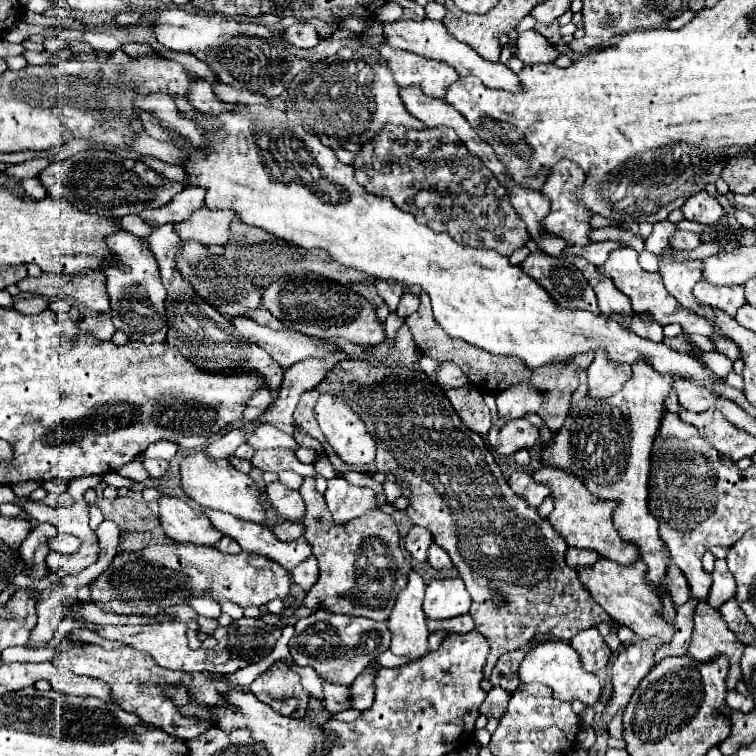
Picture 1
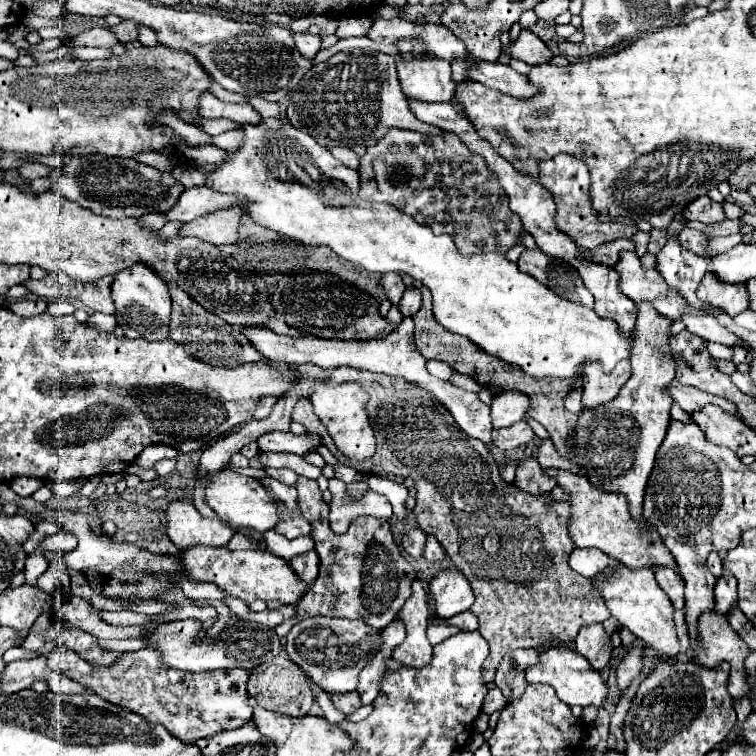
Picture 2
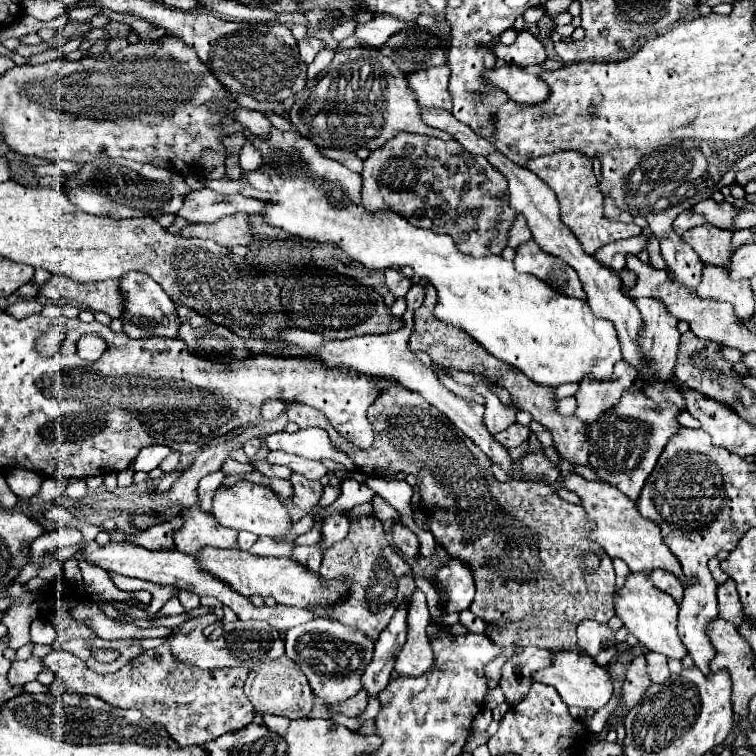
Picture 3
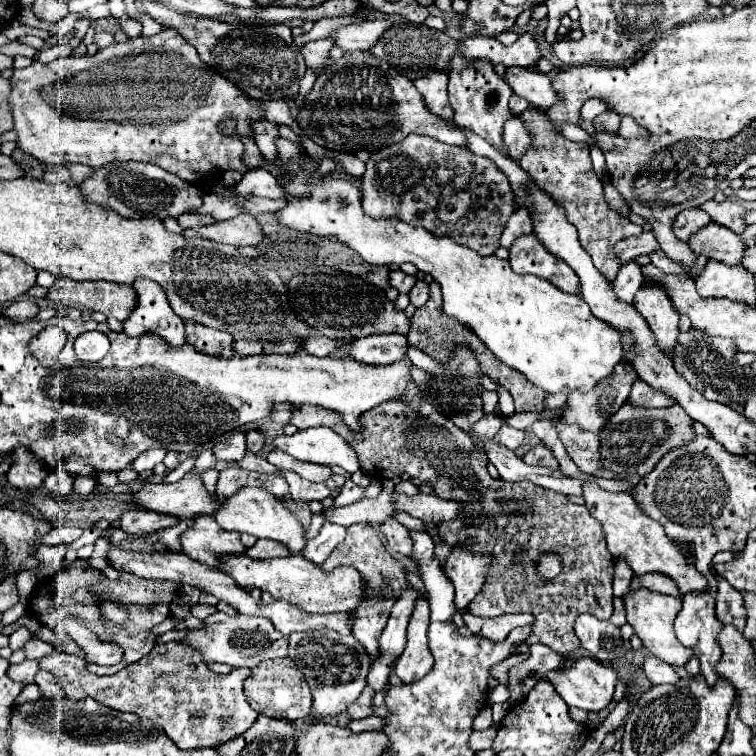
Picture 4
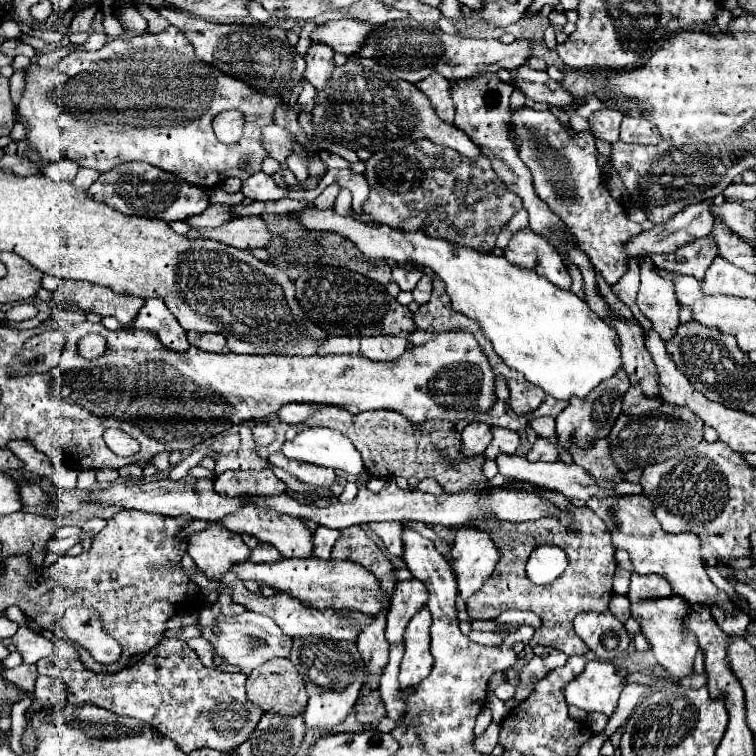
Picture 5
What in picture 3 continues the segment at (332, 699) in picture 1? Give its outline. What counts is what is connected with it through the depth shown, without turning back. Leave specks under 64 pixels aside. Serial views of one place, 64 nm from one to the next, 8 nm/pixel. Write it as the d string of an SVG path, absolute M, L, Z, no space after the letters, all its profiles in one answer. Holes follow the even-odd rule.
M360 690L356 696L352 696L352 700L344 700L344 704L338 704L338 712L342 712L344 716L352 716L356 718L364 708L366 708L366 702L368 702L368 694L364 690Z

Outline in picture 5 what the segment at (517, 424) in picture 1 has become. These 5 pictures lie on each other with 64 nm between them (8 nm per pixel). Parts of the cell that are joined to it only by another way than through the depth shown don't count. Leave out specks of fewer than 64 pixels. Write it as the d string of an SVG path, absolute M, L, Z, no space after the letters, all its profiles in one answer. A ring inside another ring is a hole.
M492 428L492 442L488 444L488 448L484 450L484 456L494 460L500 452L508 452L508 454L514 454L516 448L520 446L520 434L514 432L514 430L508 430L508 428Z

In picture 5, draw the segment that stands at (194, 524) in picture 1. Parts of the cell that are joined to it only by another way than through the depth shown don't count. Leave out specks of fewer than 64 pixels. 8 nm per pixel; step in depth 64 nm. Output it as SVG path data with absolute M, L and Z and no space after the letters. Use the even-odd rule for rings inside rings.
M208 522L204 530L190 534L186 546L196 566L210 578L220 578L232 564L244 562L250 556L250 548L242 542L242 536L226 530L218 522Z

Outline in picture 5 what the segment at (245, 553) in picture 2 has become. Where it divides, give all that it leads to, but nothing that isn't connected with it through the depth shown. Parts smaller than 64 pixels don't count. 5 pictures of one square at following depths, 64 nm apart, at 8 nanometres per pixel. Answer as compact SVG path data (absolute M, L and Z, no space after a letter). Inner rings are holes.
M282 558L278 562L270 564L254 564L246 560L246 564L232 564L230 572L234 572L242 582L258 582L260 586L270 586L276 594L290 594L296 596L296 600L304 600L304 604L320 604L320 608L344 608L344 610L358 610L358 612L368 612L376 614L390 604L390 596L380 588L378 580L364 570L360 564L342 560L342 562L332 562L332 560L318 560L318 558L308 558L308 560L288 560Z

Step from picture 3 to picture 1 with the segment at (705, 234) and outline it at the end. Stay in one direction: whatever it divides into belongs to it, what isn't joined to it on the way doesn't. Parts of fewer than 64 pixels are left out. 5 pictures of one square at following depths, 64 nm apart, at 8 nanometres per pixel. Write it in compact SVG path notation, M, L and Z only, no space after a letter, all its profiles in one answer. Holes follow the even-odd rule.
M676 230L670 236L670 246L678 248L678 250L694 250L700 244L700 236L694 232L684 232L684 230Z

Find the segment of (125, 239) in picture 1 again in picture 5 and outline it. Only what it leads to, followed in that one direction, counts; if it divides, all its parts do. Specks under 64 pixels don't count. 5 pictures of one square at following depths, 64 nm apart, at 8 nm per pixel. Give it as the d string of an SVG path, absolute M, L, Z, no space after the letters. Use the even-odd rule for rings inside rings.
M160 298L146 300L146 304L140 308L136 320L130 324L132 330L150 330L160 336L164 346L176 352L184 352L190 348L186 340L186 332L180 326L180 322L172 316L172 312L166 308L166 304Z

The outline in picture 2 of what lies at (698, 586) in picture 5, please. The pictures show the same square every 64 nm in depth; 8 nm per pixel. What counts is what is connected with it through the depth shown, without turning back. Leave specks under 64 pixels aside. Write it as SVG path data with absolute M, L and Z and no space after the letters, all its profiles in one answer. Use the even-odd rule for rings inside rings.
M544 468L544 472L548 472L548 476L556 476L558 486L570 496L568 504L572 508L572 516L568 520L568 534L570 534L574 546L578 546L578 548L594 546L628 568L642 568L642 566L676 568L676 562L674 562L672 554L668 552L668 548L662 544L658 532L654 528L650 532L642 532L644 524L638 524L630 518L624 496L600 492L598 488L592 488L584 476L578 476L568 470Z

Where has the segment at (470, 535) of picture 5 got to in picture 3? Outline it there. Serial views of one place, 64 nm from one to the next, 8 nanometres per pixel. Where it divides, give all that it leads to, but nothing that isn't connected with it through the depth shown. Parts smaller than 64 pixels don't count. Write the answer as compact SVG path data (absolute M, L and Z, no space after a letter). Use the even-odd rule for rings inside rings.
M448 560L446 566L442 566L434 576L434 586L440 592L448 592L448 608L444 608L446 614L468 610L474 600L474 578L468 566L464 566L458 560Z

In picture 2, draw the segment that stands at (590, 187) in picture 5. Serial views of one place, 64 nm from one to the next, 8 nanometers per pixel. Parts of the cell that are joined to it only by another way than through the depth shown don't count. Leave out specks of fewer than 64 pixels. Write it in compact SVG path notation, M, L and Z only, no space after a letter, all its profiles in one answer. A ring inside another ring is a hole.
M558 154L552 160L540 162L540 184L552 194L554 202L556 202L556 228L560 228L560 232L564 232L566 236L570 236L580 248L596 248L602 242L610 242L616 238L630 238L632 234L638 232L636 226L630 224L618 224L618 222L598 222L596 220L596 212L590 206L590 176L588 176L588 168L582 160L568 156L568 154Z

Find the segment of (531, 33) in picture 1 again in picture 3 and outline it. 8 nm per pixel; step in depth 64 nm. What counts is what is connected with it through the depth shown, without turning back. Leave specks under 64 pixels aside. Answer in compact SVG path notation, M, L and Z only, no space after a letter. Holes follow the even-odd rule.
M522 30L514 44L506 46L506 44L498 42L492 46L492 50L498 58L506 60L508 64L518 64L518 66L542 64L548 58L542 42L536 36L532 36L528 30Z

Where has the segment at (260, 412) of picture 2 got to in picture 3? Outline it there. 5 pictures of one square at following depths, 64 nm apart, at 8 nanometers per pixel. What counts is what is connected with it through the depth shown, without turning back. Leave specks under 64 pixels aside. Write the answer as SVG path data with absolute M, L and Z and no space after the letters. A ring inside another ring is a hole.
M266 400L266 402L262 404L262 418L264 418L264 420L274 420L284 408L286 408L286 406L284 406L284 402L280 402L280 400Z

